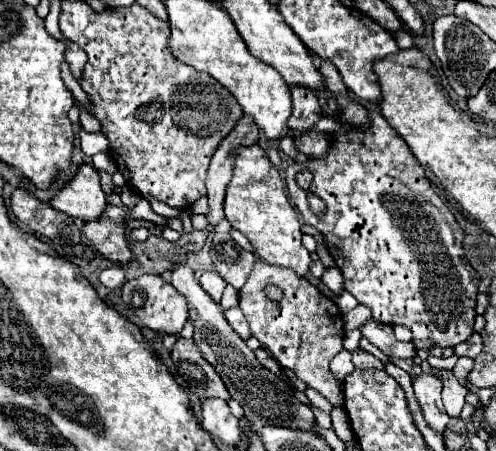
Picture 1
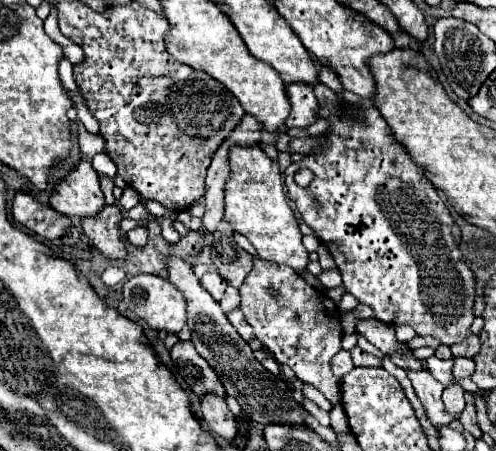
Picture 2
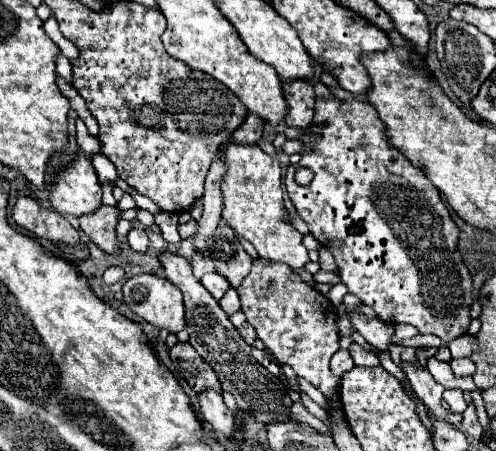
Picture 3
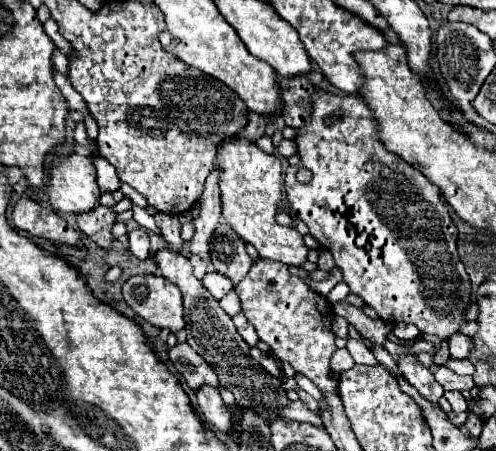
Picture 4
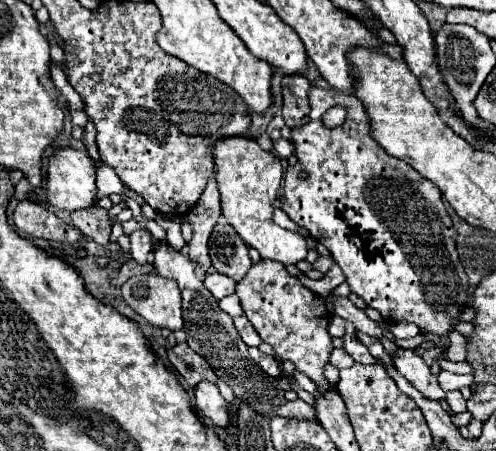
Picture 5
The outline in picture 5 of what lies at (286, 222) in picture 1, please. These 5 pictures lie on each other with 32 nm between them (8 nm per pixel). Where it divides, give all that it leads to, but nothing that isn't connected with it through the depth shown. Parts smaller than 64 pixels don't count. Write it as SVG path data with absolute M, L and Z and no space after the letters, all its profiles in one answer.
M230 136L214 144L216 178L222 200L222 216L240 234L240 238L254 246L262 258L270 258L282 264L298 264L306 258L306 240L292 230L280 228L274 220L274 202L280 198L282 164L272 152L262 150L256 140L244 136Z

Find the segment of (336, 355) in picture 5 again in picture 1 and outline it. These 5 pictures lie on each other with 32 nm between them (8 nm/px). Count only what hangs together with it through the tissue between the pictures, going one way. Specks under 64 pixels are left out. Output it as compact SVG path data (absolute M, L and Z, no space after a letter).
M342 350L342 352L338 352L338 356L330 362L330 370L332 370L332 374L340 380L340 382L344 382L344 378L354 370L354 364L352 364L352 354L348 352L348 350Z

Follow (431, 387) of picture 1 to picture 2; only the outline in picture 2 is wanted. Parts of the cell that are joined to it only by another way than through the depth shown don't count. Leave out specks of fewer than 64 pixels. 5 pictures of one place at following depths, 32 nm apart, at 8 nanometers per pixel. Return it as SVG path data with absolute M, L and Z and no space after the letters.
M422 370L422 372L408 372L410 380L412 380L412 386L416 390L416 396L420 398L424 410L426 410L426 416L430 420L430 424L440 430L444 424L452 422L452 416L444 410L444 404L442 404L442 390L444 390L444 384L440 384L430 372Z

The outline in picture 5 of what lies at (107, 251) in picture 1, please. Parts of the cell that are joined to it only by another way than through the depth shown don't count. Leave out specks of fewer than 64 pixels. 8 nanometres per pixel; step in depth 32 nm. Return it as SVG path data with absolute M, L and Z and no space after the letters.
M94 206L94 208L86 208L86 210L78 210L70 214L74 226L88 238L92 238L96 244L100 246L108 246L110 242L110 228L112 228L112 220L106 208Z

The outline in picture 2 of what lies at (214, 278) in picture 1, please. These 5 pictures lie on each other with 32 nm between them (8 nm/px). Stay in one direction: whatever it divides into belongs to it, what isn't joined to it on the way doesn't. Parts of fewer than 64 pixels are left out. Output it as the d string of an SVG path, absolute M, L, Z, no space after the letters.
M206 272L206 274L200 278L200 284L212 294L212 298L214 298L216 302L220 302L220 298L222 298L226 286L228 286L228 282L226 282L224 278L220 278L218 272Z

